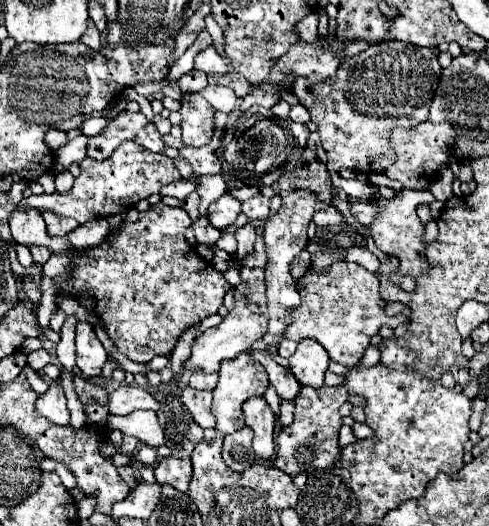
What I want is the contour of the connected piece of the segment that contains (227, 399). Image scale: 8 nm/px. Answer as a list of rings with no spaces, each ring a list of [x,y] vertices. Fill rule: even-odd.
[[[239,353],[235,359],[221,363],[219,383],[213,391],[213,415],[217,417],[217,429],[223,433],[235,433],[235,431],[243,429],[245,427],[243,411],[241,411],[243,401],[253,395],[263,395],[267,385],[269,385],[269,381],[267,381],[267,373],[265,373],[263,365],[253,361],[249,353]]]

